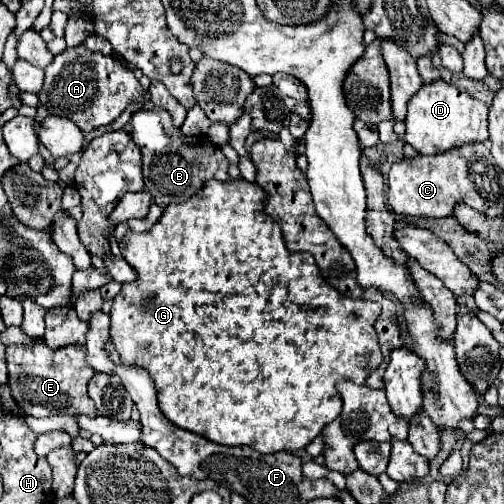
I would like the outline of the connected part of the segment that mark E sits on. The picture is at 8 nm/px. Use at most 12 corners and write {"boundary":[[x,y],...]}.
{"boundary":[[7,348],[25,414],[97,416],[85,348]]}

